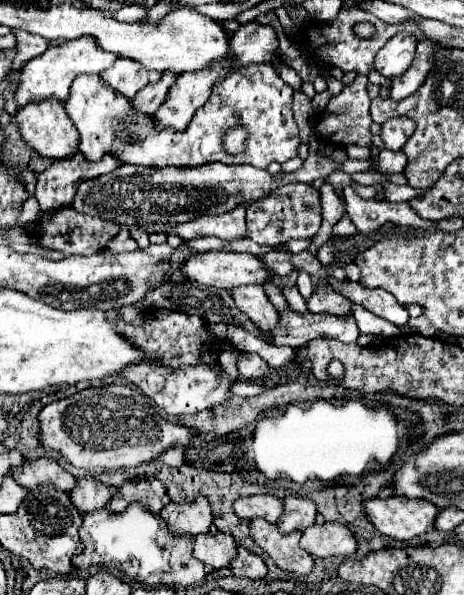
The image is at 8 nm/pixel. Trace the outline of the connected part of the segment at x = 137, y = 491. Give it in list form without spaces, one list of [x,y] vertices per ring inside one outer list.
[[[138,479],[132,483],[124,483],[112,497],[110,501],[110,511],[114,513],[122,513],[130,503],[140,503],[142,507],[146,507],[152,513],[160,513],[160,509],[164,507],[164,495],[166,495],[166,487],[162,481],[156,479]]]

